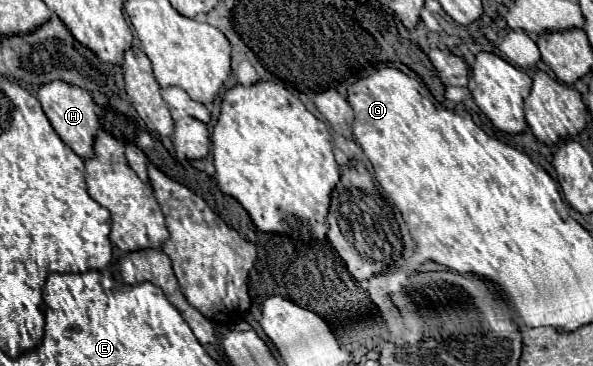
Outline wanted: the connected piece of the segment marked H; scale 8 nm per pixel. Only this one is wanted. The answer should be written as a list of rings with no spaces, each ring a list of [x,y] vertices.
[[[49,82],[43,84],[37,92],[37,98],[47,114],[49,122],[53,124],[59,138],[81,158],[93,158],[93,142],[99,132],[99,118],[95,114],[95,104],[87,90],[67,84],[67,82]]]

